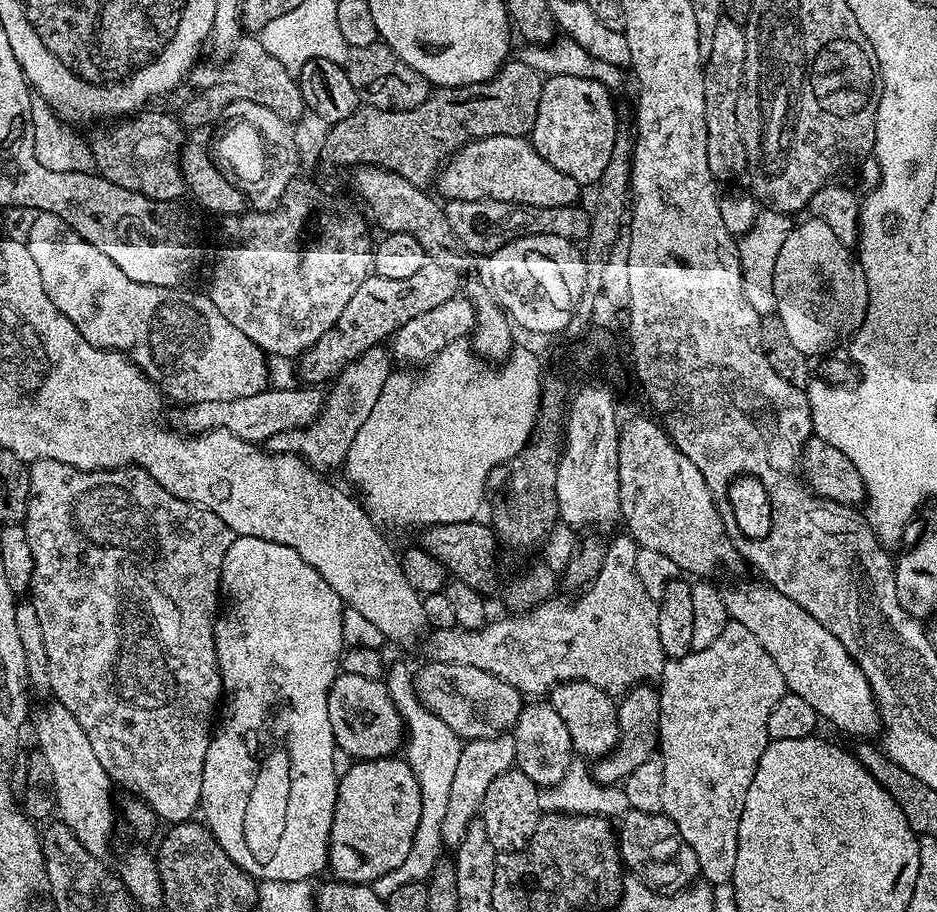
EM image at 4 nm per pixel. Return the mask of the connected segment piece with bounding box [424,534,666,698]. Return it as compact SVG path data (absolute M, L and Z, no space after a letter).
M621 534L616 536L613 540L607 541L604 549L604 561L602 562L602 570L598 570L598 578L594 578L591 586L585 587L579 593L580 596L576 601L571 604L568 600L556 600L557 598L549 598L543 604L538 604L531 611L523 614L511 614L505 620L493 619L491 622L484 625L482 628L437 628L429 631L428 645L425 646L424 652L428 655L429 661L438 664L457 664L458 666L474 666L478 670L486 670L490 674L497 676L502 682L506 682L510 686L517 688L521 694L530 695L529 697L536 698L539 692L544 694L551 693L552 689L557 684L563 684L569 680L585 680L594 686L598 686L602 691L609 694L624 694L627 690L635 687L636 685L647 685L649 682L659 681L661 674L664 672L664 665L666 657L662 650L662 641L658 639L658 610L660 609L659 603L654 598L650 598L650 594L646 594L646 586L642 586L642 582L638 578L638 570L636 569L636 549L638 545L631 536Z

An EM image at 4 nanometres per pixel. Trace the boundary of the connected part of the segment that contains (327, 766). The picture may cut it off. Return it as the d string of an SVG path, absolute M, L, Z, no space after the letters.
M236 536L232 541L230 550L226 550L226 558L222 562L222 574L220 575L220 591L226 603L223 605L222 611L219 613L216 622L216 653L218 654L218 666L220 667L220 686L222 689L222 711L218 716L218 723L215 725L212 733L212 741L206 750L206 762L202 766L202 794L200 795L199 811L204 812L202 817L203 823L212 832L217 845L229 855L244 873L255 878L257 881L265 880L281 880L282 882L298 882L299 880L311 881L312 876L316 876L320 871L328 868L328 843L330 842L330 826L334 822L334 802L336 801L336 782L338 779L338 768L336 772L336 756L338 757L338 749L336 739L332 733L330 726L330 718L328 717L328 695L330 694L330 686L336 680L338 673L341 671L340 658L346 651L346 645L342 638L342 622L344 621L344 613L346 605L340 601L338 594L334 594L334 590L330 590L330 586L326 586L326 582L318 574L318 570L314 570L314 566L310 566L310 562L306 562L296 553L290 546L282 546L278 542L266 542L266 538L254 538L253 536Z

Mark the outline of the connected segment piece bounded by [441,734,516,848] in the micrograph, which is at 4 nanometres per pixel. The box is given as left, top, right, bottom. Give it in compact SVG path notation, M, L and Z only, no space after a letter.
M508 734L492 737L489 740L470 740L461 747L441 827L445 847L455 848L464 840L470 822L479 815L483 807L486 790L489 789L490 783L494 782L494 778L498 775L513 767L515 760L516 740Z

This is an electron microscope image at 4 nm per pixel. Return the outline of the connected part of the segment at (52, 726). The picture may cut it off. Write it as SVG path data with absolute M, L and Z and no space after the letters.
M59 702L51 703L31 713L30 728L36 731L39 751L46 754L46 762L54 769L56 812L86 850L100 854L112 836L116 816L118 820L117 810L112 809L114 781L106 774L102 762L98 762L98 754L94 754L86 730L78 726L78 718Z

